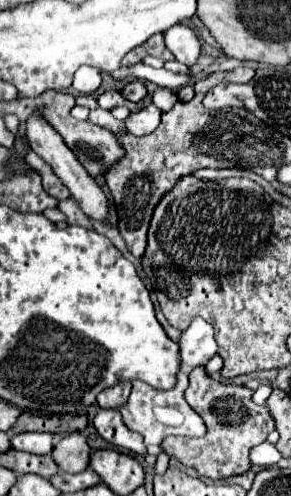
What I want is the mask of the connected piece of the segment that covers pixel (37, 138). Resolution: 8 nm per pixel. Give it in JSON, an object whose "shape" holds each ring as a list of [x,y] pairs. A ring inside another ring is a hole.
{"shape":[[[32,116],[26,122],[26,134],[28,134],[28,142],[32,146],[32,150],[46,162],[52,166],[54,174],[68,186],[68,190],[72,192],[72,198],[80,204],[80,208],[84,210],[84,214],[90,220],[96,222],[106,222],[108,220],[108,200],[106,194],[102,192],[102,188],[96,184],[96,180],[92,176],[88,176],[86,168],[76,160],[76,156],[72,154],[72,150],[68,146],[64,146],[64,140],[60,140],[58,132],[54,128],[48,126],[48,122],[44,122],[40,116]]]}

